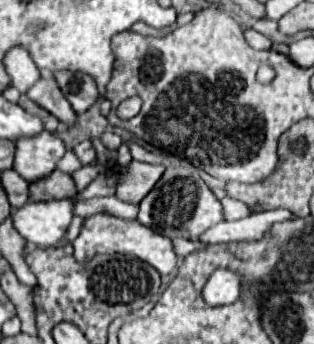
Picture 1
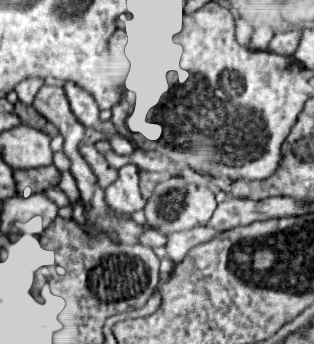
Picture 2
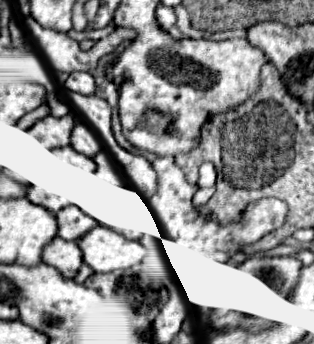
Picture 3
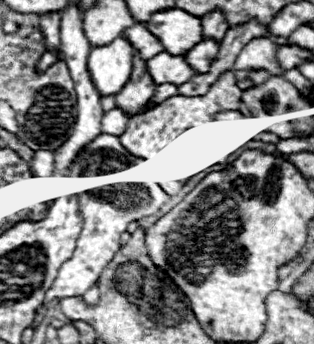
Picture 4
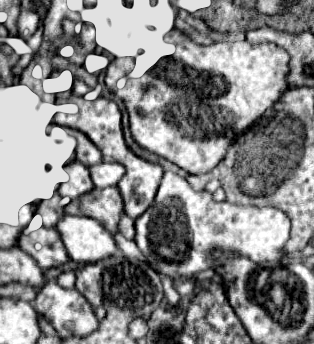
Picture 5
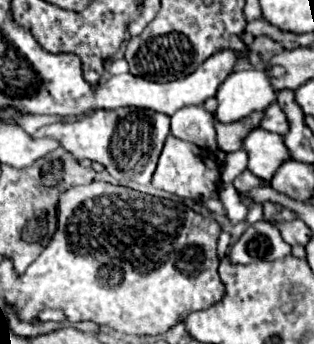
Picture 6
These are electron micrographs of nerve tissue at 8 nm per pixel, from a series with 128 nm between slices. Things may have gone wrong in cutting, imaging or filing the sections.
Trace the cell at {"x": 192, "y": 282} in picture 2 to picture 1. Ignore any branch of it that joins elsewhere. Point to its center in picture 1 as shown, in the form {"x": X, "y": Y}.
{"x": 294, "y": 257}

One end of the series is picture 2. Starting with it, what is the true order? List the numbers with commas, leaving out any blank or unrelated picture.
2, 1, 6, 4, 5, 3

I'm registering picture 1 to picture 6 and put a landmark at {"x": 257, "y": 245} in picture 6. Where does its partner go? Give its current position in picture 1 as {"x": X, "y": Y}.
{"x": 77, "y": 78}

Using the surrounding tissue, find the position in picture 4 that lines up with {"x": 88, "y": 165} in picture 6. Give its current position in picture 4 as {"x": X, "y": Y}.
{"x": 125, "y": 237}

